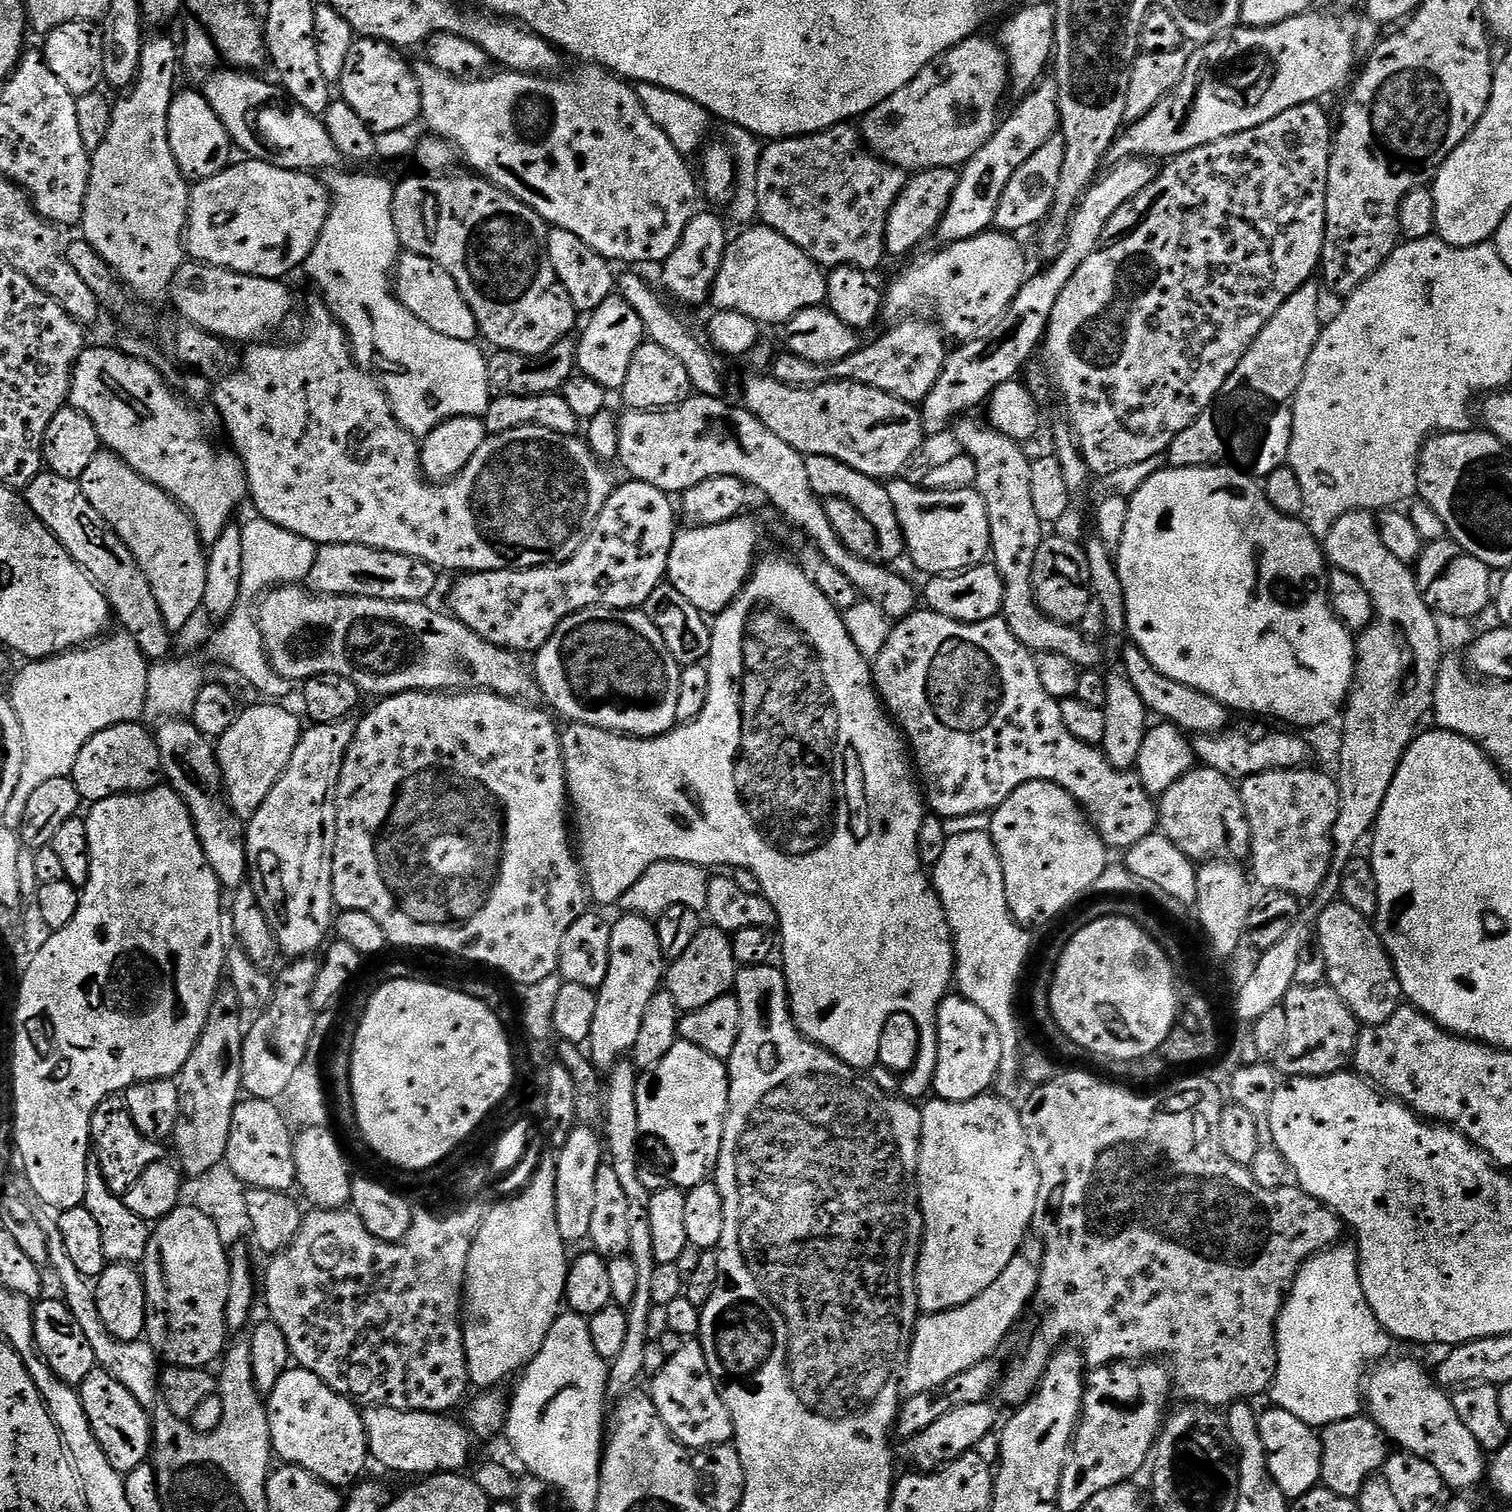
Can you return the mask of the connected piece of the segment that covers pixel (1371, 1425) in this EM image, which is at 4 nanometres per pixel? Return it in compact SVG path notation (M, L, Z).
M1361 1414L1334 1422L1320 1432L1322 1442L1323 1487L1339 1496L1357 1497L1368 1479L1383 1469L1390 1455L1390 1441L1382 1429L1372 1421L1372 1417Z

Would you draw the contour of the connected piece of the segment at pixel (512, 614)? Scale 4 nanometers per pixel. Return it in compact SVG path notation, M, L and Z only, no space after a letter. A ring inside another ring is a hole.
M628 478L625 481L621 488L620 485L613 487L606 506L602 506L602 514L598 514L598 522L594 522L586 542L574 550L570 559L543 568L507 568L461 575L448 596L452 603L451 615L494 646L517 654L535 654L567 616L583 608L643 609L646 598L654 594L659 584L665 583L668 575L670 550L678 531L678 512L672 509L673 497L669 493L641 480Z

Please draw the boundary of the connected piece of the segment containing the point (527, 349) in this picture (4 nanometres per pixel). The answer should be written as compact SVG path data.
M416 175L420 176L408 176L401 184L397 183L392 194L392 217L394 218L396 233L400 239L401 249L404 252L413 252L414 254L425 256L434 262L438 262L438 266L442 266L442 270L446 270L446 274L450 274L450 278L454 278L454 282L458 286L462 298L466 298L466 304L470 306L470 310L474 310L474 318L480 327L479 335L481 337L485 336L493 344L491 346L493 349L501 352L517 352L523 356L546 354L546 350L550 350L550 346L554 346L554 342L569 339L577 331L576 319L578 319L578 313L574 302L570 302L570 294L566 294L566 286L562 286L562 282L558 278L558 274L554 274L554 266L550 262L550 254L548 253L550 225L533 208L526 206L518 198L514 198L509 194L509 192L504 192L489 180L485 180L479 175Z

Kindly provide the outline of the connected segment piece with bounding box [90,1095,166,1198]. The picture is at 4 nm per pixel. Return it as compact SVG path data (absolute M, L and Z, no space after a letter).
M119 1095L106 1097L94 1110L90 1144L94 1149L94 1158L100 1164L102 1178L106 1178L106 1186L110 1186L115 1196L121 1198L126 1190L130 1190L130 1186L134 1186L134 1182L138 1182L138 1174L142 1174L146 1166L157 1164L166 1156L163 1143L147 1140L138 1130L138 1126L134 1126Z

